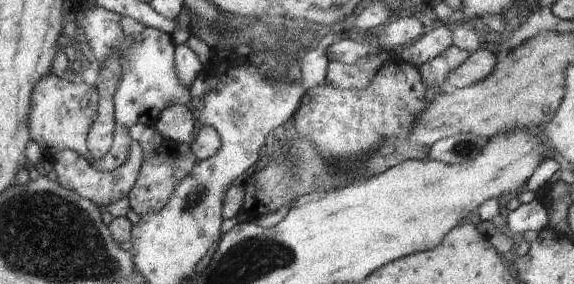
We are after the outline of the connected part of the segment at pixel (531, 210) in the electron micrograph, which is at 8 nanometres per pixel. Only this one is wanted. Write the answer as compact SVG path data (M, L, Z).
M534 199L531 203L520 205L515 211L508 214L508 229L514 233L526 231L540 231L548 227L549 209Z

